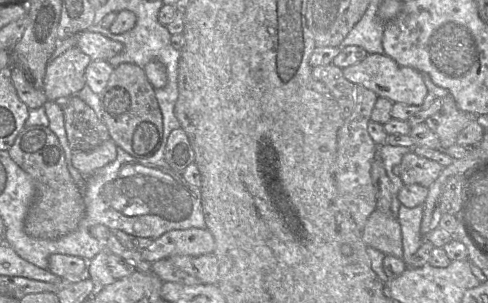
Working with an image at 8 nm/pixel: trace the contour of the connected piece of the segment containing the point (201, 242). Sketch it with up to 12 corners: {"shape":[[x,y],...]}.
{"shape":[[208,229],[164,233],[141,251],[153,263],[213,254]]}

